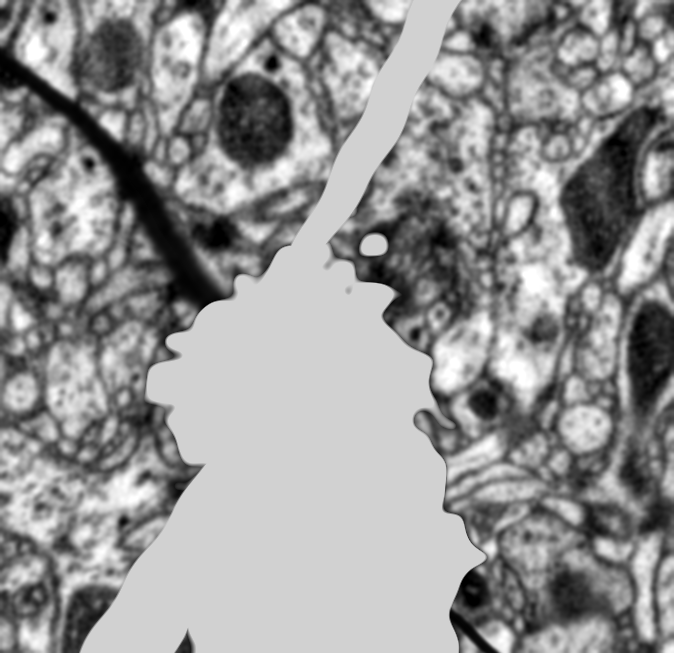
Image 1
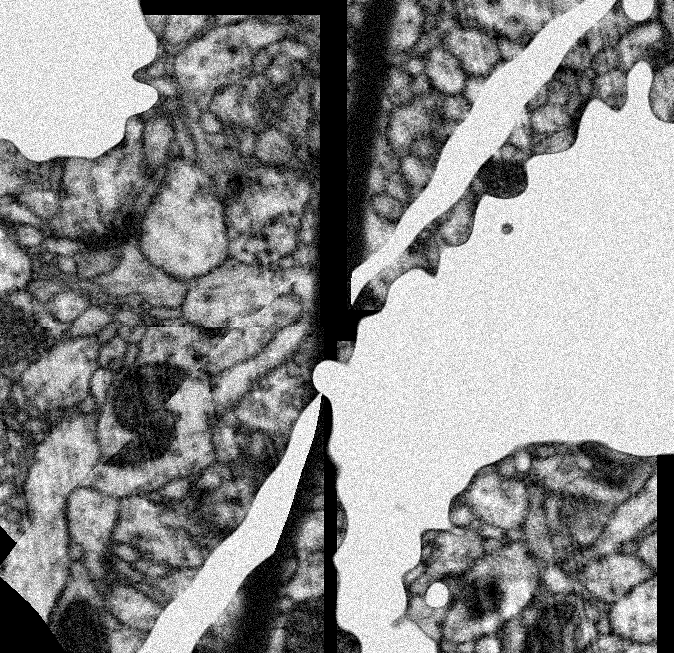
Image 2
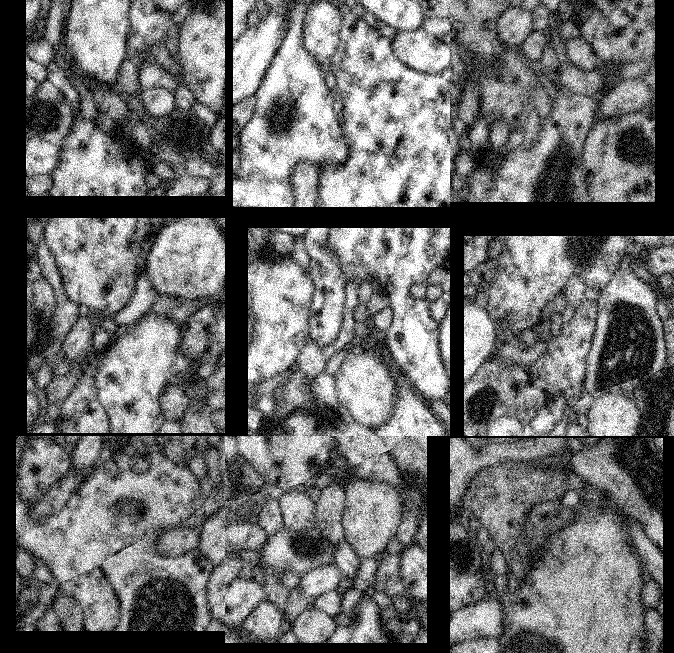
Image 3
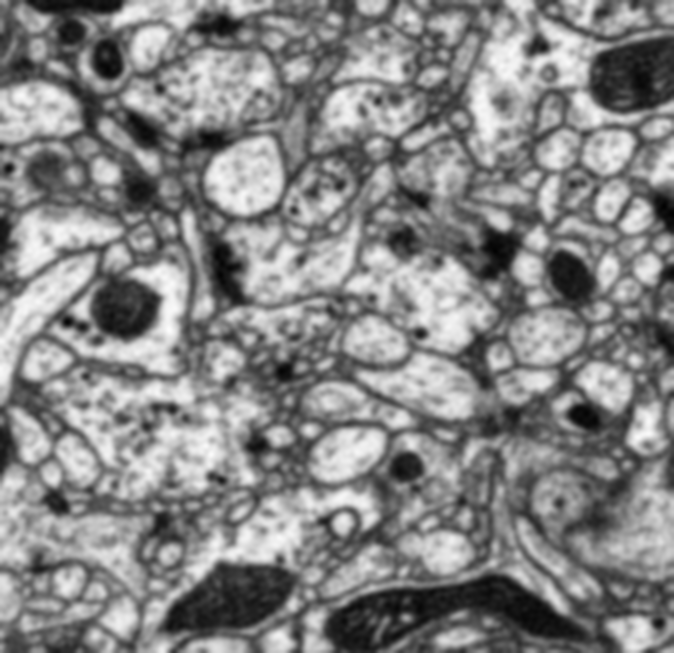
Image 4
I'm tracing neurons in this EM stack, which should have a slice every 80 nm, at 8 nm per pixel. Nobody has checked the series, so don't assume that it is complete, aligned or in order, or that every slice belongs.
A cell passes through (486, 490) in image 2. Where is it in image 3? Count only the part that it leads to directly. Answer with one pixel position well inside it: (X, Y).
(613, 423)

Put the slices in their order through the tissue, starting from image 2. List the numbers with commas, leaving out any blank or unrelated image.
2, 1, 4, 3

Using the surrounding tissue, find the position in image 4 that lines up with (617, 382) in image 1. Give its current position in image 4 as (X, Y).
(398, 583)

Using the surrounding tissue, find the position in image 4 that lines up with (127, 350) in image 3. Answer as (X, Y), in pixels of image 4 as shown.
(327, 110)

